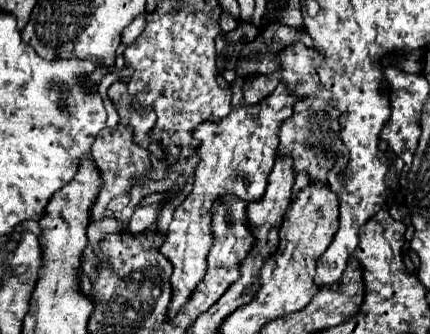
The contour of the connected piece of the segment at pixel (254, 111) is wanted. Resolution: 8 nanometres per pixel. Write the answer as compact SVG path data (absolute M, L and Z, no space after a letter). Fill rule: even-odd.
M273 54L259 56L259 58L245 58L237 66L237 78L233 82L233 110L229 116L221 118L221 122L207 122L205 126L197 126L193 132L195 138L201 142L201 160L195 170L193 190L187 194L183 204L177 206L173 214L173 222L169 226L167 238L161 246L161 252L171 260L173 264L173 300L169 306L169 314L175 314L181 310L181 306L187 302L189 294L195 290L197 282L205 274L205 258L211 246L211 218L209 210L213 202L225 194L239 196L245 202L259 200L267 186L267 176L275 164L275 148L277 148L277 130L279 124L293 112L293 104L299 100L299 96L293 93L293 88L277 86L275 92L261 102L261 106L245 106L241 98L241 78L247 78L249 74L263 74L277 70L279 62ZM243 178L249 180L249 184L243 184Z

